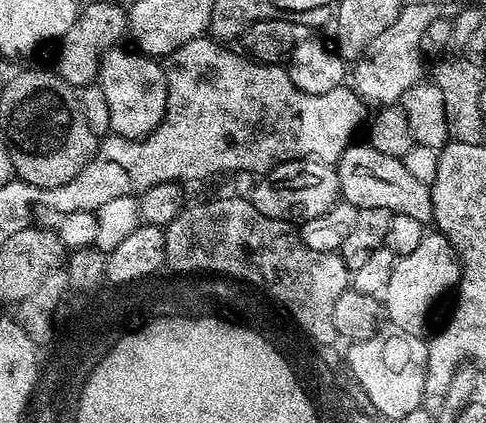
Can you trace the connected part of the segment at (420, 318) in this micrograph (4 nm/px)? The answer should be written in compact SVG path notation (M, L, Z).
M438 232L424 233L421 244L417 244L417 248L409 252L409 256L396 257L388 286L381 293L381 306L385 311L386 321L388 318L398 333L422 335L435 301L458 281L459 257L455 255L451 241Z

